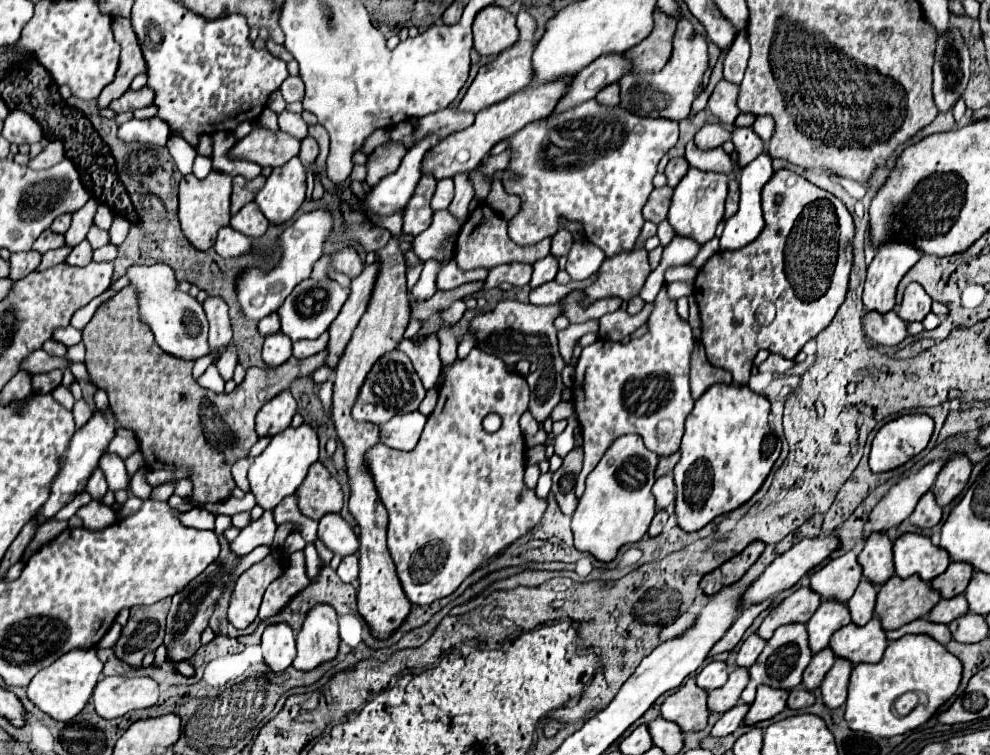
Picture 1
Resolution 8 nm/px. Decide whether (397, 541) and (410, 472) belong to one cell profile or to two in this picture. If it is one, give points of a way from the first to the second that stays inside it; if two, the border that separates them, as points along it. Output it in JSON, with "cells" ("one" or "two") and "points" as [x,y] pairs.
{"cells":"one","points":[[408,543],[416,487]]}

